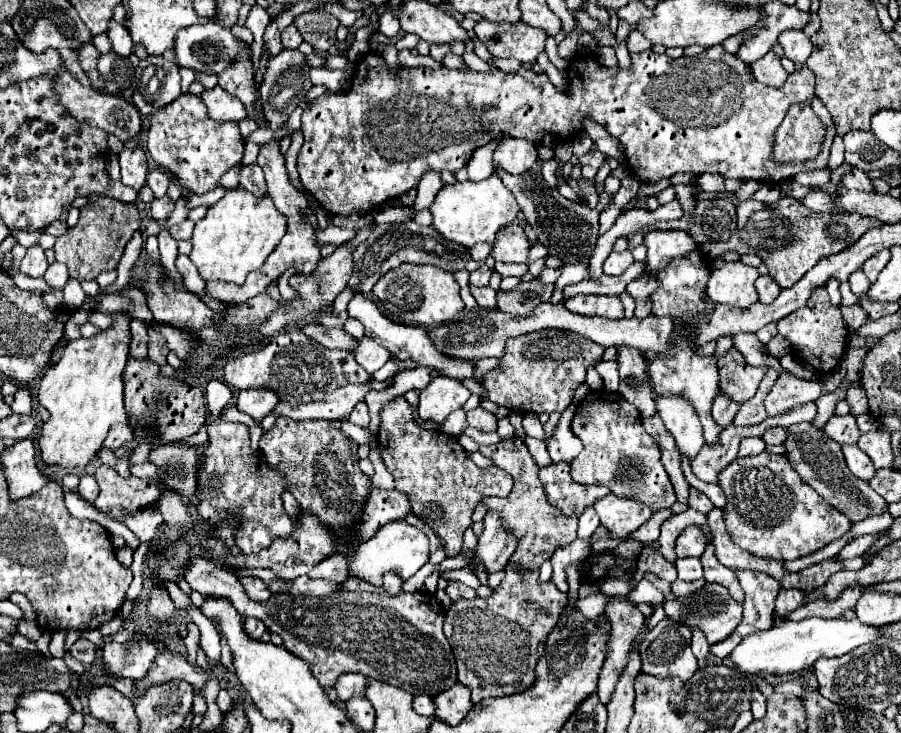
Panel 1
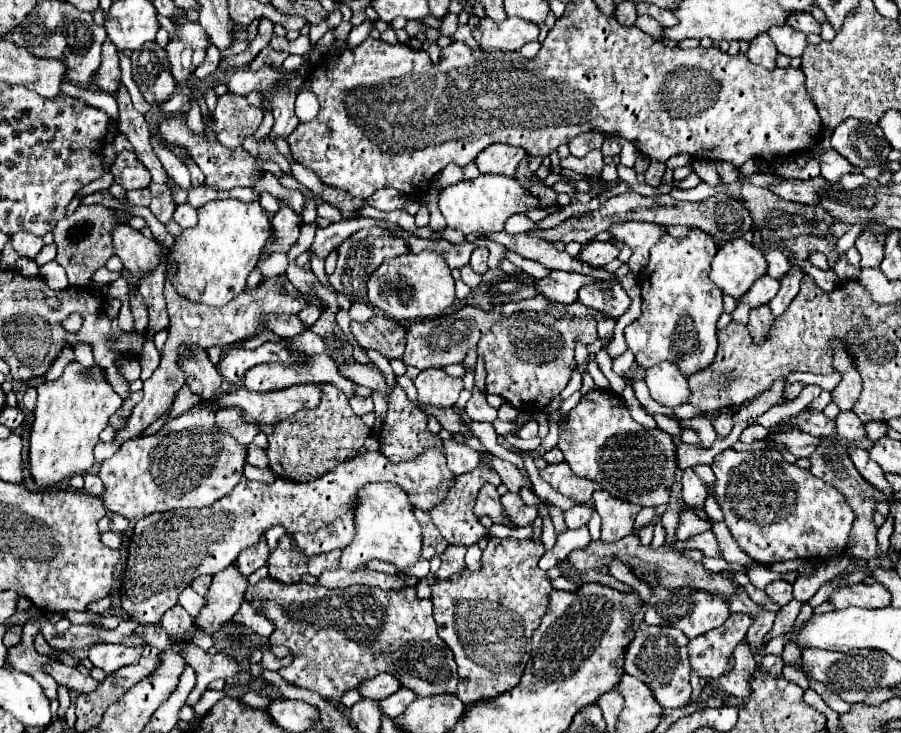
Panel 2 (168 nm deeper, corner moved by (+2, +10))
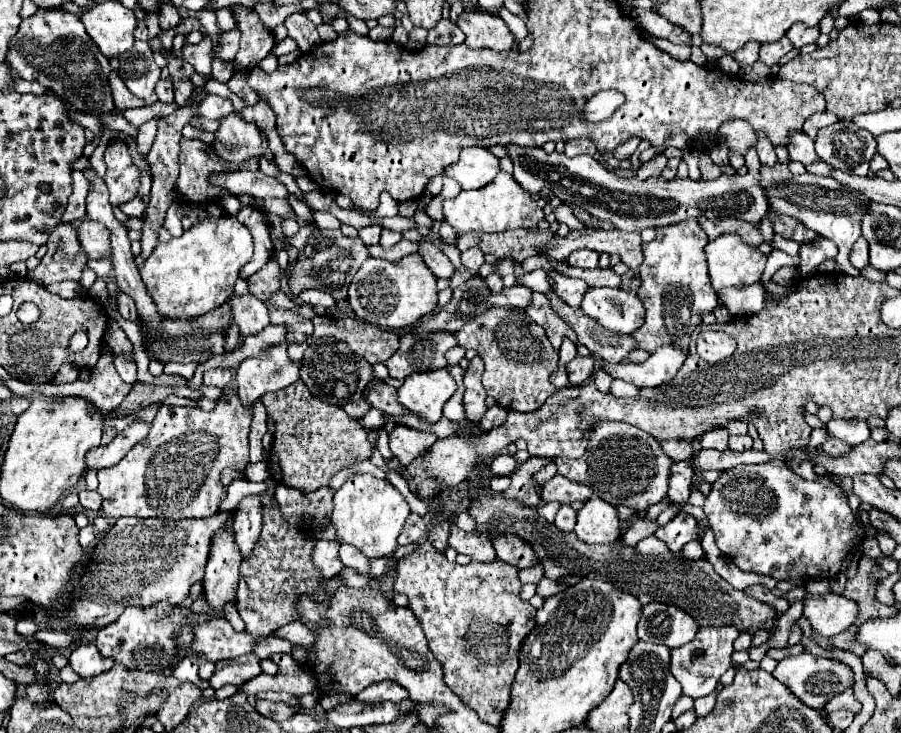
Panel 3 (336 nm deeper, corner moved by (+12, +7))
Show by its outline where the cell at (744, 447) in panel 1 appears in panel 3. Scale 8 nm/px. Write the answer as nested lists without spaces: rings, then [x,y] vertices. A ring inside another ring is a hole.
[[[731,435],[729,437],[729,447],[733,451],[745,451],[753,445],[753,439],[749,435]]]

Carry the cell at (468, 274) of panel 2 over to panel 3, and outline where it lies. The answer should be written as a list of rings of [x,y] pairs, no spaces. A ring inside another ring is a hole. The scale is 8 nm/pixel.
[[[421,241],[421,247],[419,247],[419,255],[425,259],[425,263],[429,265],[429,269],[437,275],[437,277],[447,277],[451,279],[455,275],[455,265],[449,261],[449,257],[435,245],[427,243],[427,241]]]

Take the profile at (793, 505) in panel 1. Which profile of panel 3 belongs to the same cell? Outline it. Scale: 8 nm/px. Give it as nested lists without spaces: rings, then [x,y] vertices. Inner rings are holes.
[[[785,463],[739,465],[723,471],[721,477],[711,483],[703,511],[723,555],[727,555],[741,571],[771,575],[773,579],[833,579],[839,573],[843,557],[853,547],[855,535],[863,535],[863,527],[855,525],[855,517],[847,505],[847,495],[839,485],[827,477],[823,477],[823,481],[805,481],[789,471]]]

